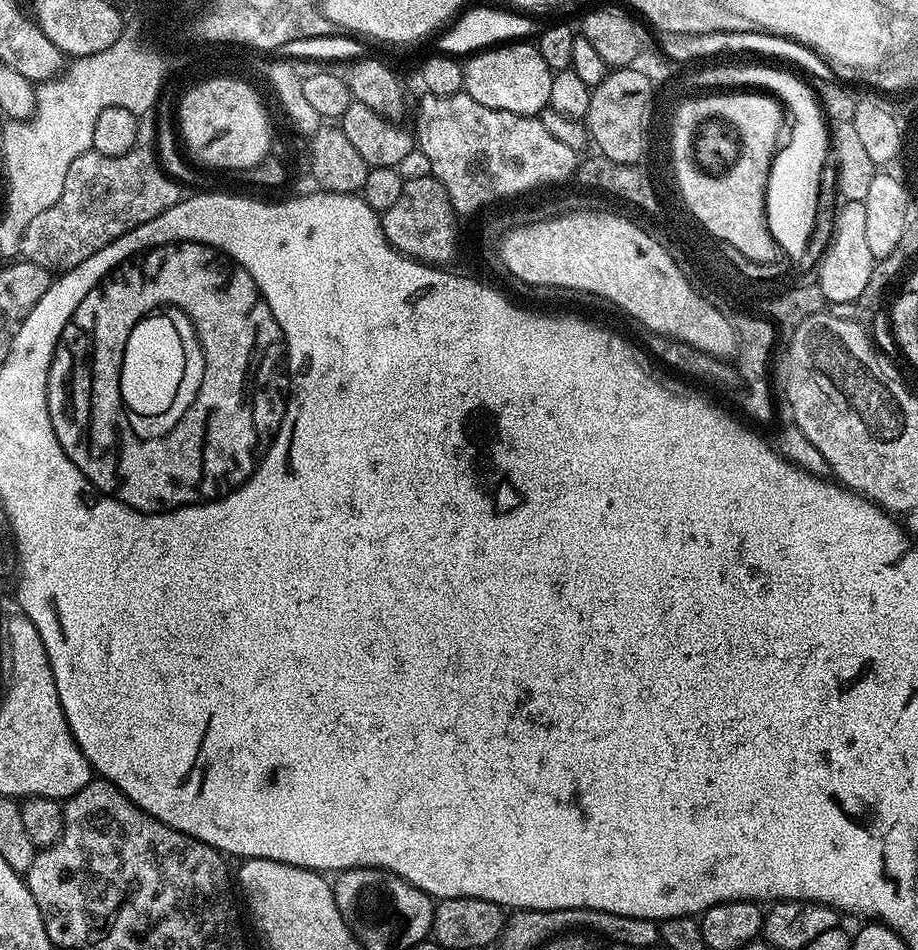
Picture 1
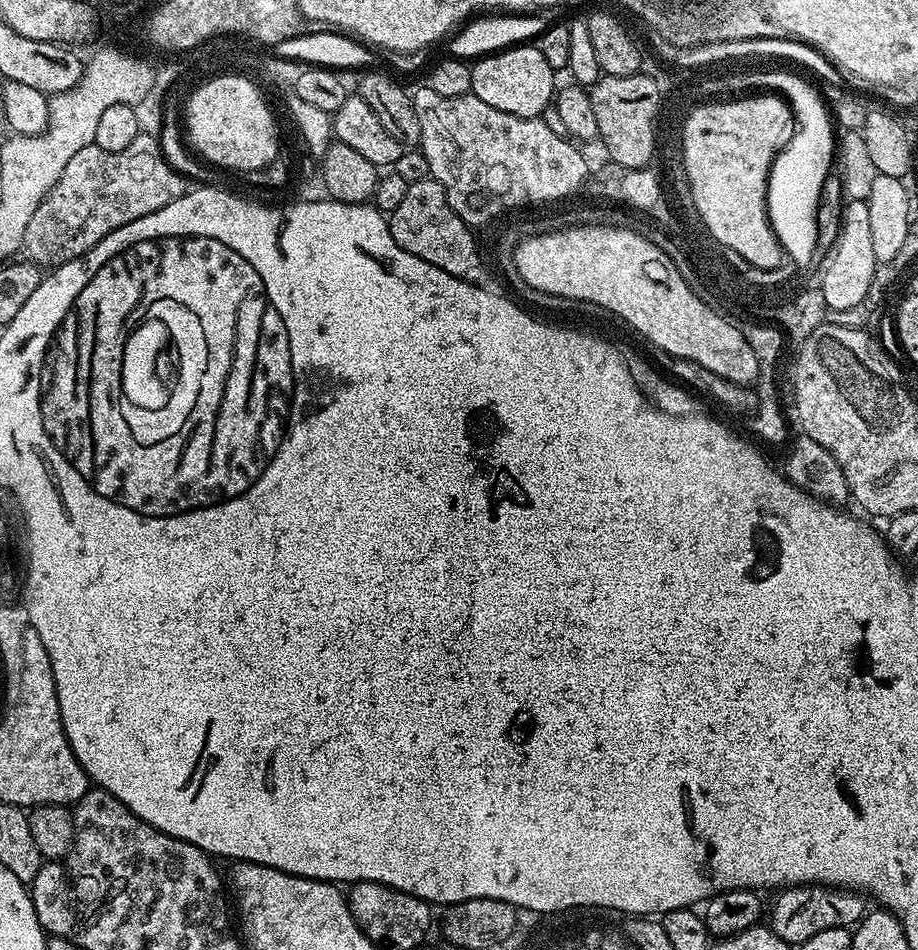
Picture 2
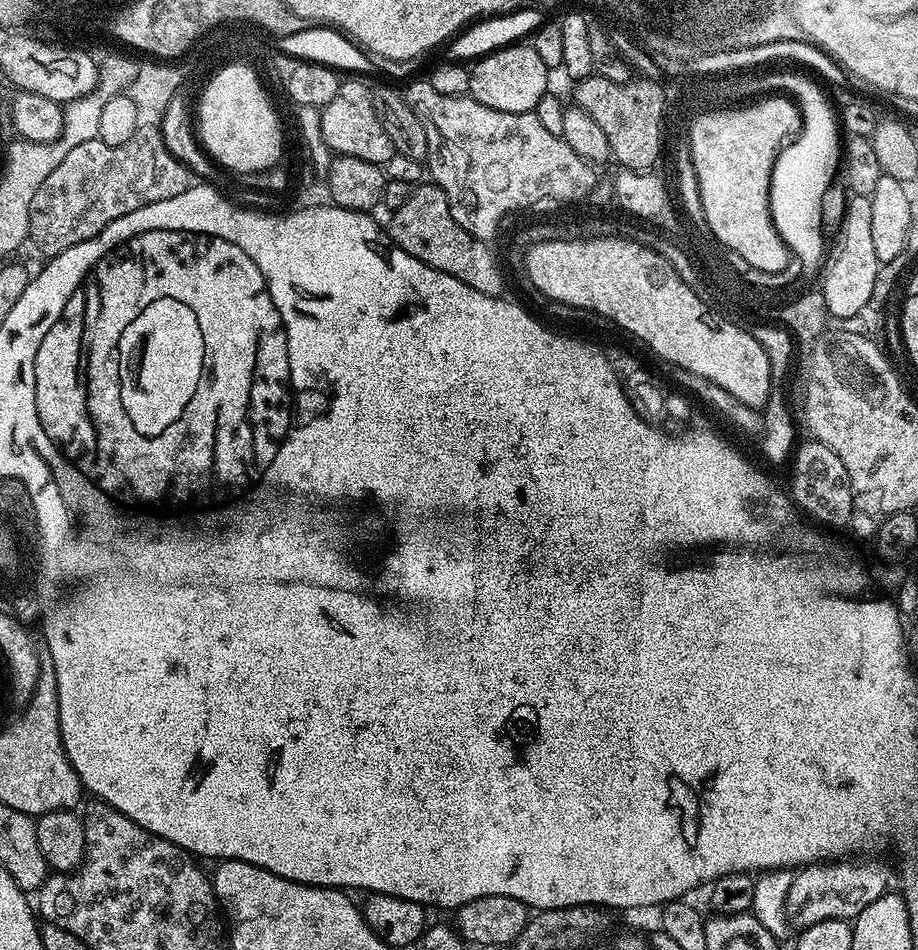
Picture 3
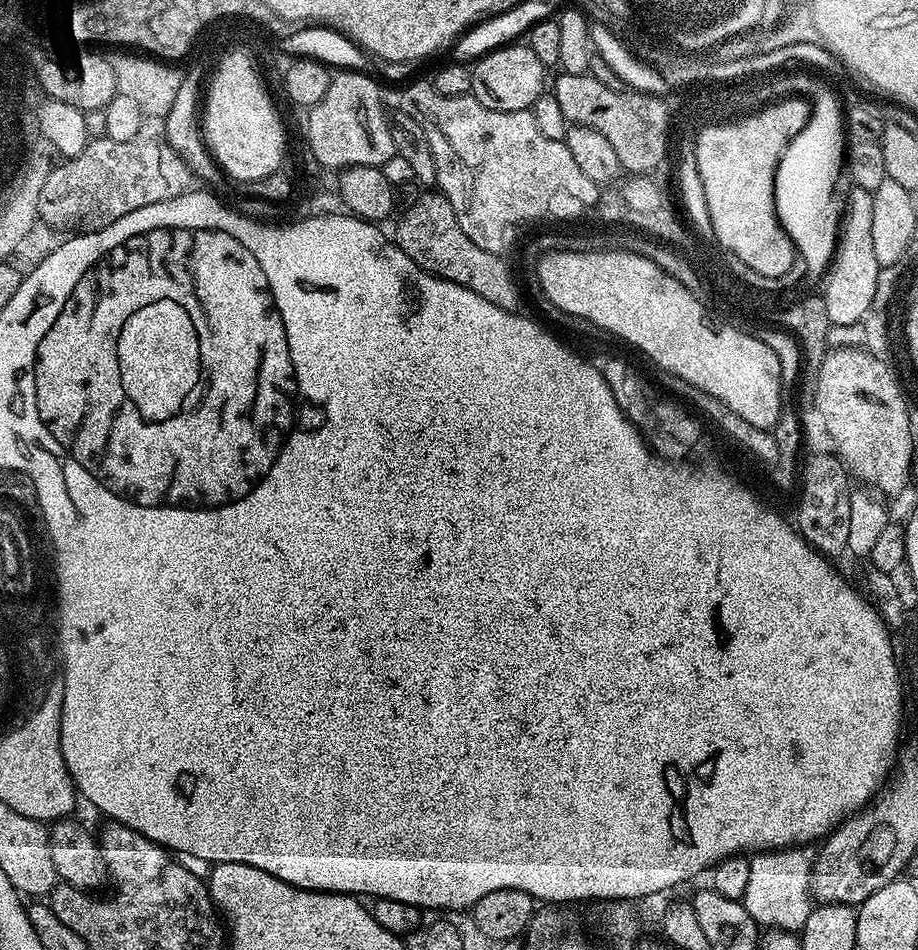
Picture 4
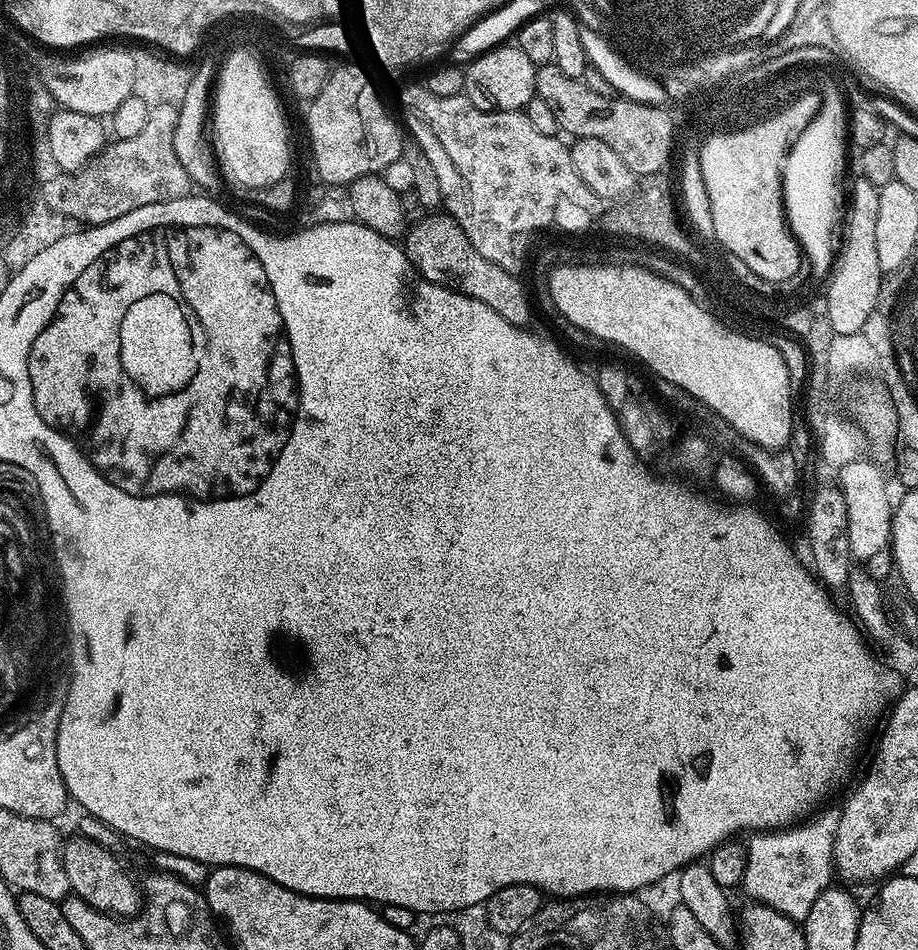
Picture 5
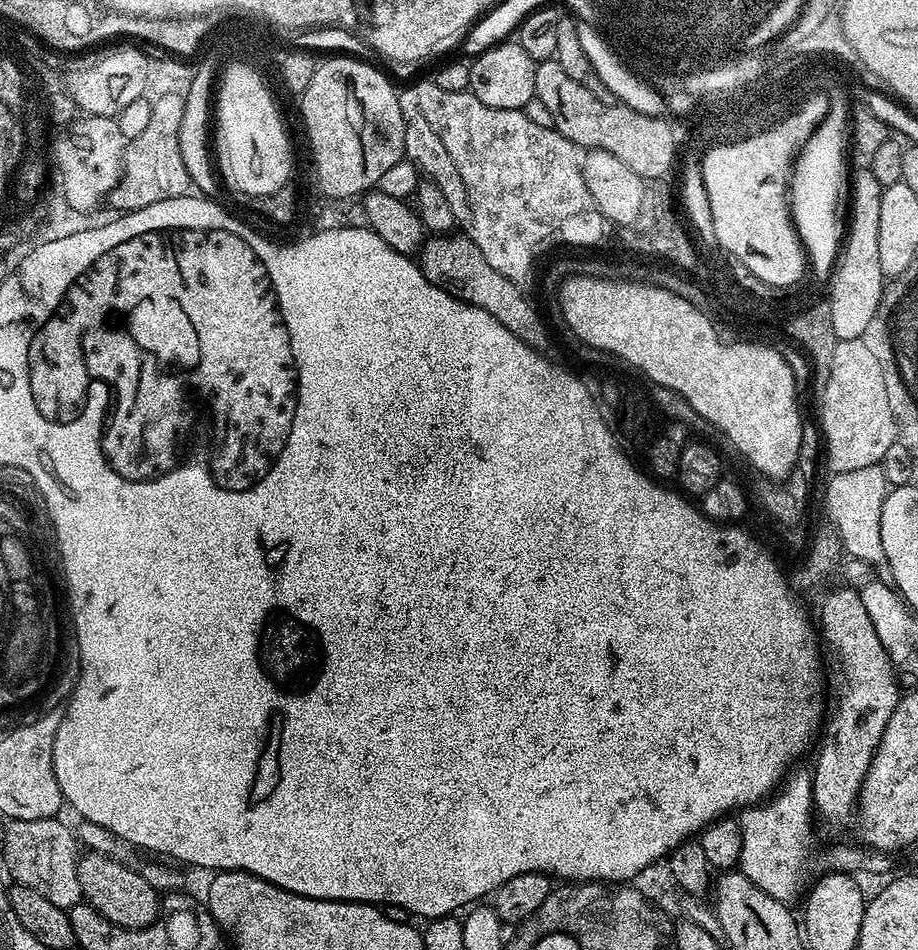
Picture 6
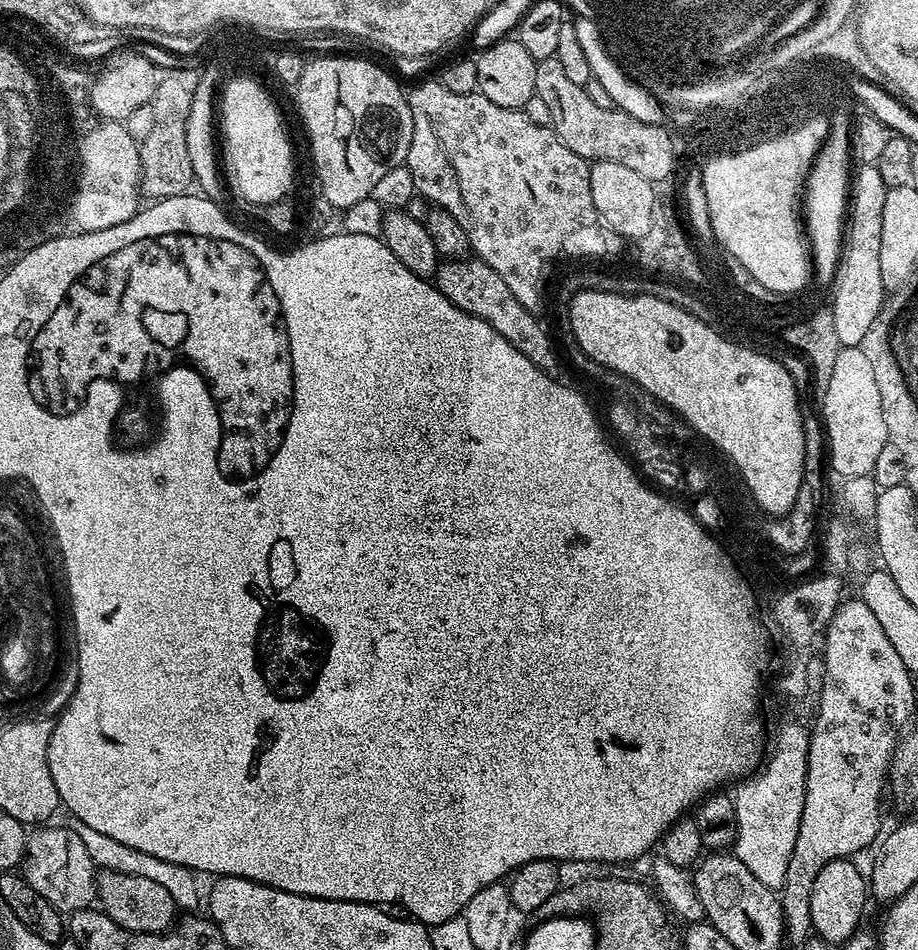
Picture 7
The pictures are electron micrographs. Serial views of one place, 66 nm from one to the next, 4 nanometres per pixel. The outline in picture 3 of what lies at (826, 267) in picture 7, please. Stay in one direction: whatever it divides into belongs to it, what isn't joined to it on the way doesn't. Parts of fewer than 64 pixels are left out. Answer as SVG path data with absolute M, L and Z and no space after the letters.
M812 84L799 85L802 94L803 106L806 109L804 125L796 139L779 152L776 163L772 166L772 189L768 192L768 205L772 207L772 221L776 232L784 240L784 245L789 253L800 263L800 268L806 275L812 276L821 271L826 255L826 236L824 240L824 195L832 184L832 179L837 179L838 169L842 164L842 136L838 131L838 116L828 105L824 92Z

